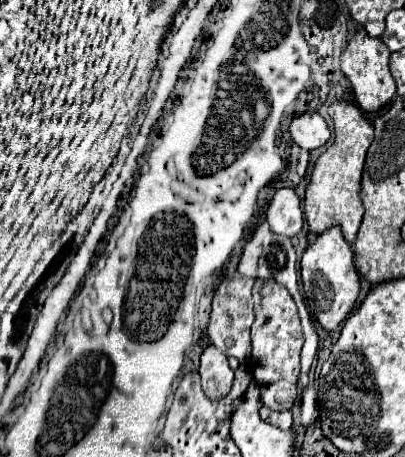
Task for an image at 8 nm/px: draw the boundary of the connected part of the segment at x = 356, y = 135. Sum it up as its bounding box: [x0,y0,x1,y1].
[305,99,373,243]

